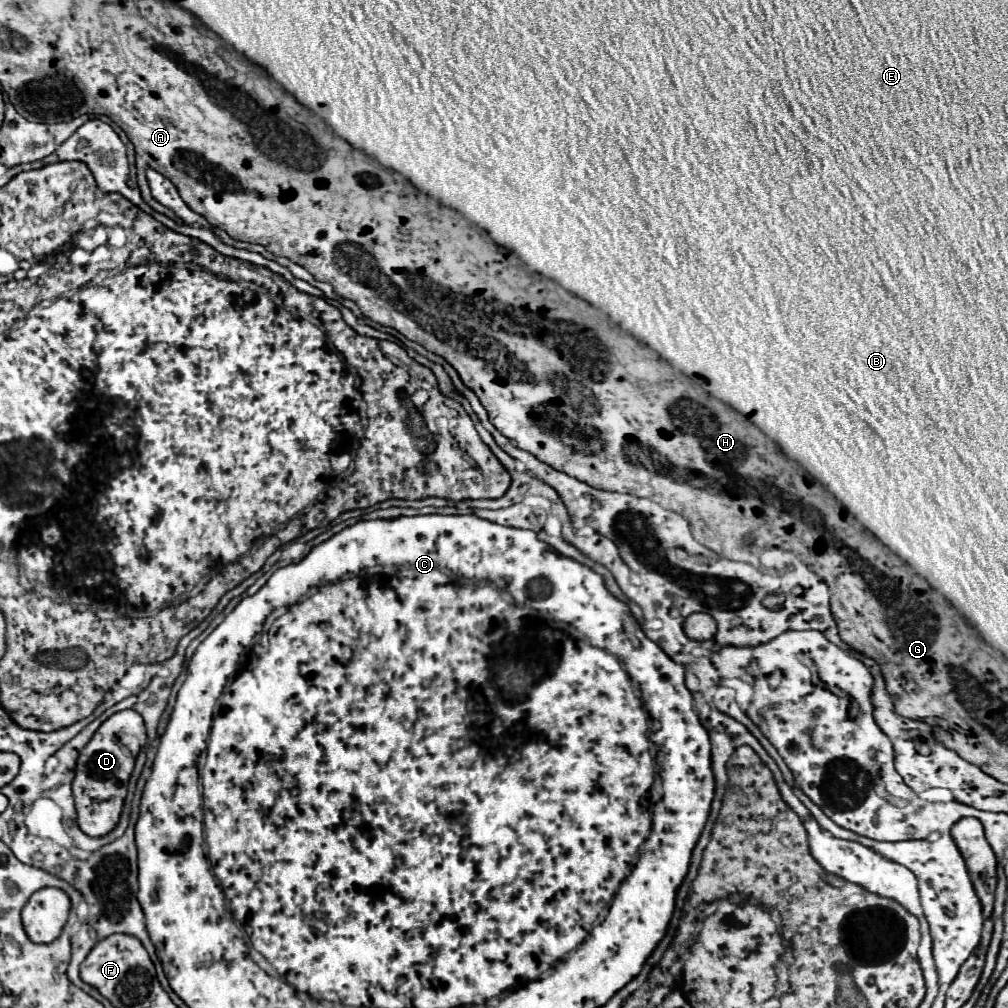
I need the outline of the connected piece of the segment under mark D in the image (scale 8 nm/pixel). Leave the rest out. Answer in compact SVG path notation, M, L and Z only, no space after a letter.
M121 710L111 714L93 734L89 744L81 750L75 768L73 796L77 806L77 824L89 836L105 836L111 832L121 816L121 808L127 796L127 782L135 766L135 758L141 744L147 742L145 724L133 710Z

